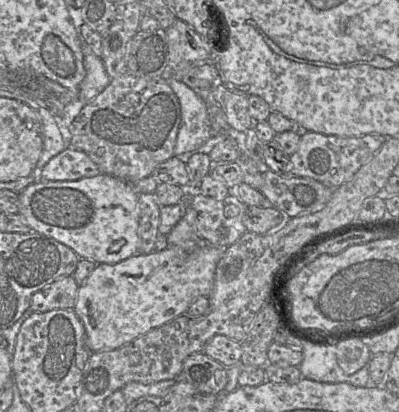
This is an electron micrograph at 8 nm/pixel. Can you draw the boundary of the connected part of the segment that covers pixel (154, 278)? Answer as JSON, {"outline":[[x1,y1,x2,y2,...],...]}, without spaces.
{"outline":[[179,246,160,252,137,253,119,263,99,263,79,286,74,312,83,324,90,353,119,349,149,331,161,327,187,312,199,296,209,296,217,263,224,248,204,246,187,253]]}

